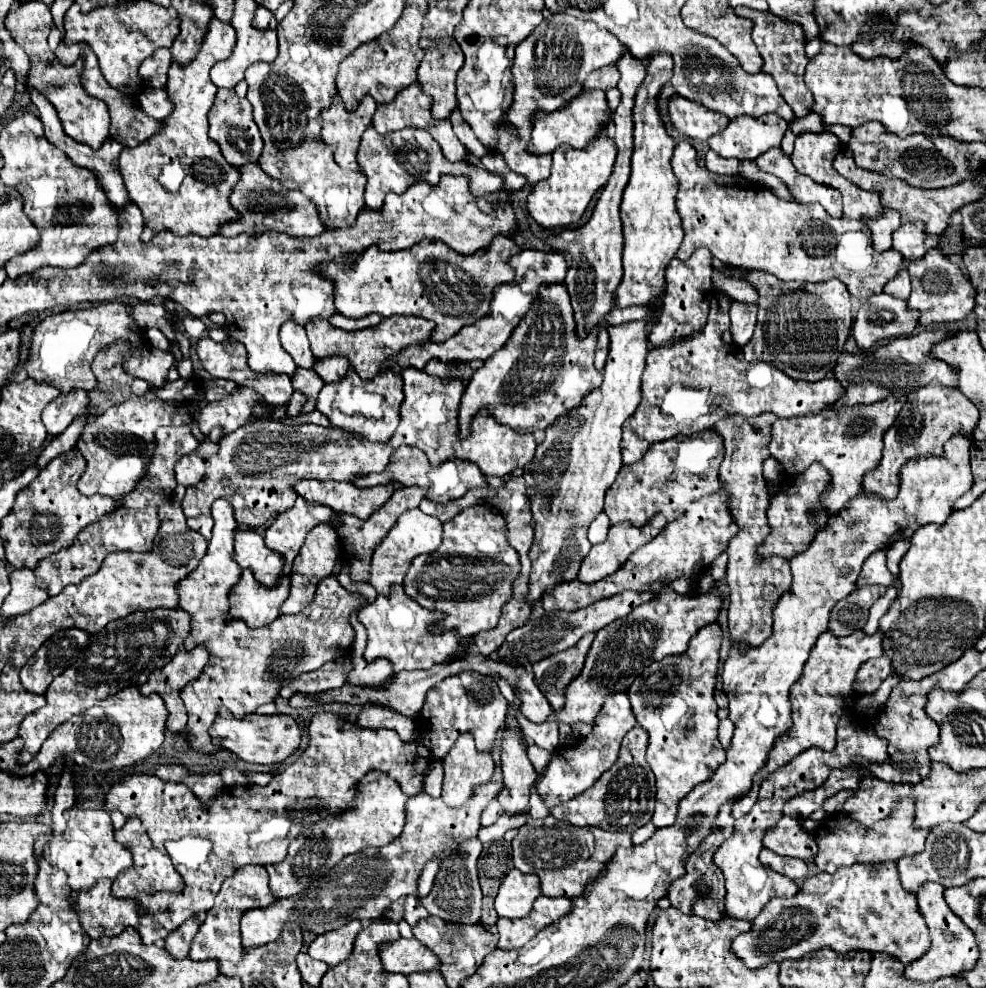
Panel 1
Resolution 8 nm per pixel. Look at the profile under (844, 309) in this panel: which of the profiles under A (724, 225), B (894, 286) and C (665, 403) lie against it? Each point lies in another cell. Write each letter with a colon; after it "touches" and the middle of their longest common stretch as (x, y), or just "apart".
A: touches (802, 281)
B: apart
C: touches (780, 369)

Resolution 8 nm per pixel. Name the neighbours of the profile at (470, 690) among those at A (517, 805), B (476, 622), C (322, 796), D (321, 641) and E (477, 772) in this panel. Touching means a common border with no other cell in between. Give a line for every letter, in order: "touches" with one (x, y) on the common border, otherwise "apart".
A: touches (505, 716)
B: apart
C: touches (425, 746)
D: apart
E: touches (474, 742)

